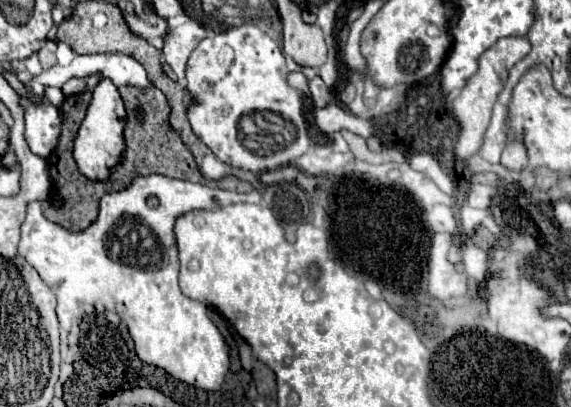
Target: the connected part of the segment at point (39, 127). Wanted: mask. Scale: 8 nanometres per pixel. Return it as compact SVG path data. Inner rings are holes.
M20 97L20 105L24 109L24 121L26 121L26 141L30 145L30 151L48 157L52 149L58 143L60 135L60 113L50 103L36 105L28 97Z

